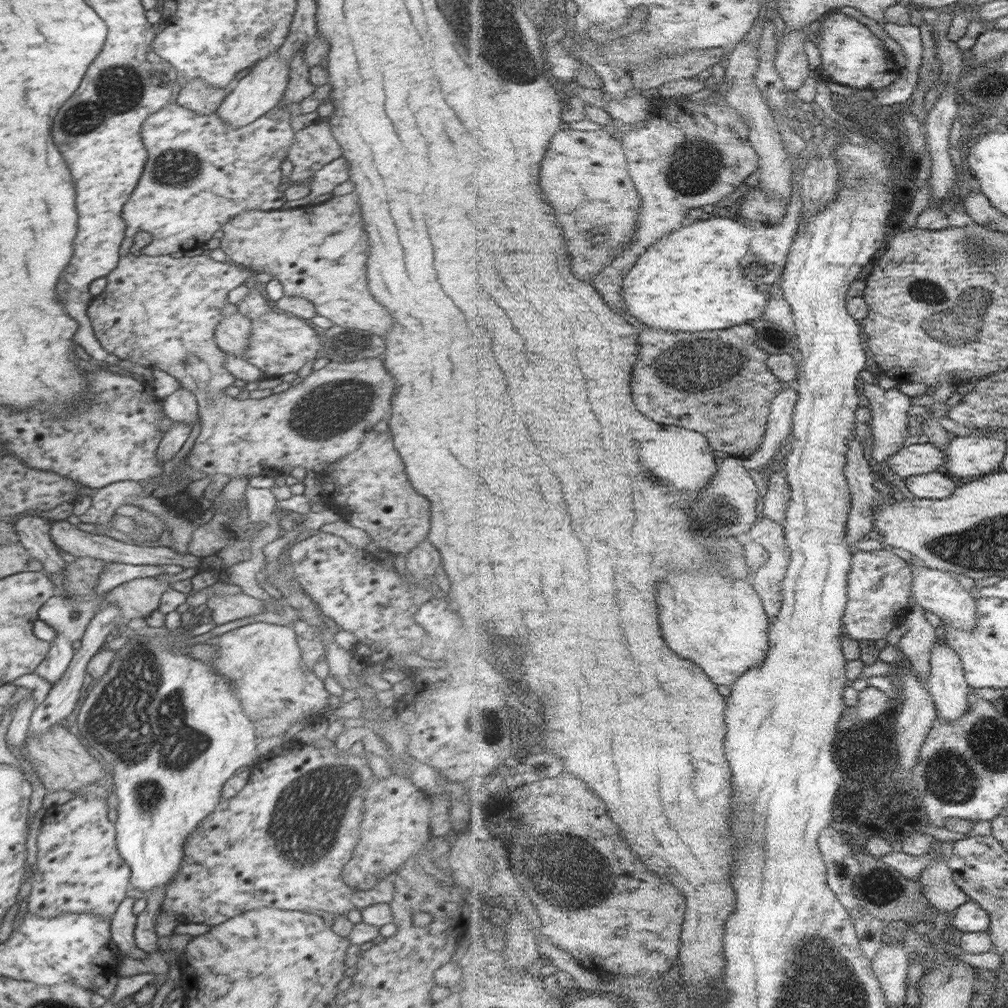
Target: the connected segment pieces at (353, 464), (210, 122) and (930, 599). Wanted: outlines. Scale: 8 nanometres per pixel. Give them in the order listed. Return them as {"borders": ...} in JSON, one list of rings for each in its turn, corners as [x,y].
{"borders":[[[[372,428],[370,432],[366,432],[365,438],[354,452],[336,461],[336,471],[330,481],[333,501],[348,511],[350,524],[370,535],[380,551],[390,552],[393,556],[408,555],[412,549],[416,549],[416,545],[426,539],[431,530],[430,502],[426,502],[426,497],[414,490],[389,430],[380,433]]],[[[170,104],[158,110],[156,114],[152,114],[142,124],[142,142],[150,158],[140,182],[136,184],[130,196],[130,204],[126,204],[122,212],[128,226],[119,256],[132,254],[130,248],[134,246],[134,236],[138,232],[150,232],[153,236],[153,241],[140,248],[140,254],[162,256],[179,250],[186,253],[198,252],[208,240],[219,235],[222,226],[228,220],[241,212],[280,209],[287,201],[283,192],[277,190],[277,187],[285,181],[280,164],[287,158],[287,150],[294,140],[295,131],[290,125],[294,117],[293,107],[289,105],[283,109],[274,107],[256,121],[233,128],[224,123],[216,113],[200,115],[178,104]]],[[[913,566],[913,571],[912,596],[917,605],[920,605],[924,611],[936,614],[944,624],[954,626],[960,631],[978,631],[975,630],[975,626],[978,624],[976,599],[964,590],[954,574],[950,574],[948,571],[928,569],[927,566]]]]}

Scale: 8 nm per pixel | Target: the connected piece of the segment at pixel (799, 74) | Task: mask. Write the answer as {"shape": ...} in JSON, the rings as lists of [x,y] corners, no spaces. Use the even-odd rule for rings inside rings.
{"shape":[[[787,28],[782,44],[779,46],[777,68],[782,74],[785,88],[792,93],[800,90],[812,74],[810,60],[806,54],[808,33],[810,33],[808,29],[789,32],[789,28]]]}

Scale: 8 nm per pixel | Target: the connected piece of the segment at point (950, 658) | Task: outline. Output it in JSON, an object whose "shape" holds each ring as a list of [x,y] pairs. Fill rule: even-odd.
{"shape":[[[936,638],[930,653],[928,689],[937,714],[948,722],[965,715],[969,704],[965,673],[959,654],[945,641]]]}

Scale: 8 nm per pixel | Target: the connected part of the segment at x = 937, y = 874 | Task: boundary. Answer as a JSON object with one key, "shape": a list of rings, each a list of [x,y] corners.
{"shape":[[[937,840],[931,848],[933,864],[917,880],[923,886],[923,896],[937,912],[948,912],[954,918],[955,912],[969,896],[954,882],[947,859],[942,855],[942,842]]]}

